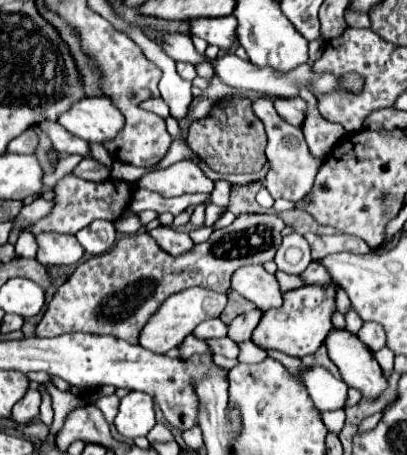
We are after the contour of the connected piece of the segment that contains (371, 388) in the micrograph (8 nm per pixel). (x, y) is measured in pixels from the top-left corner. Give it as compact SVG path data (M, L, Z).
M333 329L325 345L345 385L357 389L363 399L377 399L387 389L379 363L355 335L345 329Z

